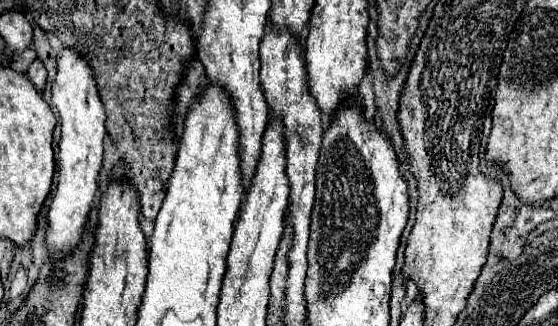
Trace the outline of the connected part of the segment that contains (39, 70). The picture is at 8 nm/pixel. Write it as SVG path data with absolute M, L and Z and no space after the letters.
M36 58L36 60L30 64L30 68L28 68L26 76L30 78L30 82L34 84L34 88L36 88L38 92L44 92L44 86L46 86L46 76L48 76L48 72L46 72L44 64L42 64L38 58Z

